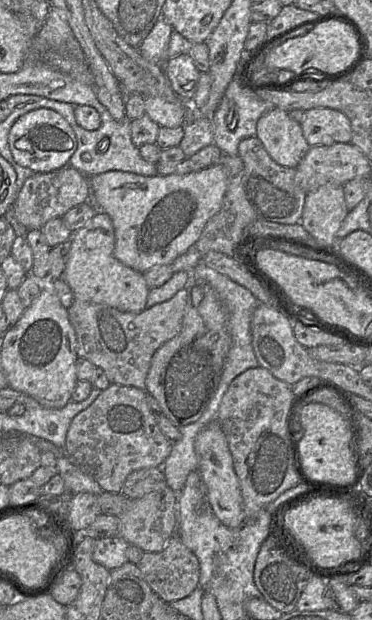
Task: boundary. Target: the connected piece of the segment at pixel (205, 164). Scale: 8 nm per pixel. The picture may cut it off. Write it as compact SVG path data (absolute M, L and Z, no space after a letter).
M211 144L199 150L191 157L185 158L178 163L160 163L156 164L158 175L185 175L192 172L197 172L202 169L208 168L212 165L219 164L221 157L220 149Z

